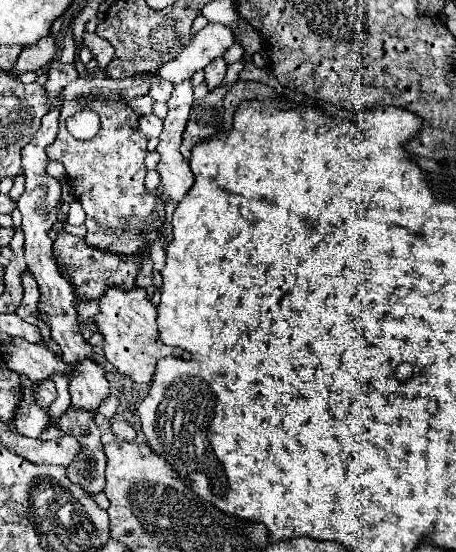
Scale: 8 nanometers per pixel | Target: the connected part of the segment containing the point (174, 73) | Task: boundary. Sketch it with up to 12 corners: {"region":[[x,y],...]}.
{"region":[[209,22],[151,78],[189,80],[233,46],[223,24]]}

